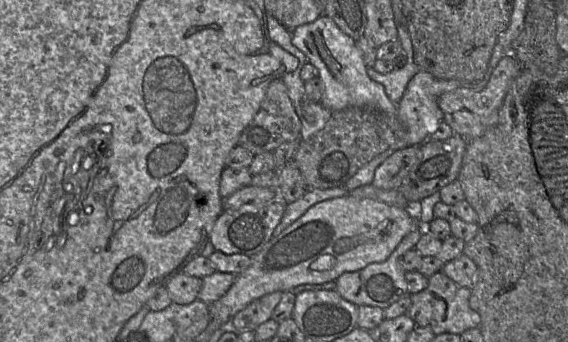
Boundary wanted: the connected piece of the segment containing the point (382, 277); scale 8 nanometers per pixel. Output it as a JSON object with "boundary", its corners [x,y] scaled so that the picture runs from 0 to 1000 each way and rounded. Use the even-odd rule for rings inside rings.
{"boundary":[[[731,640],[727,670],[708,699],[681,760],[669,769],[653,769],[632,792],[604,798],[590,822],[590,851],[604,874],[627,895],[643,892],[673,904],[680,904],[706,871],[722,865],[713,819],[715,792],[706,775],[706,749],[718,731],[731,725],[746,670],[748,664]]]}

